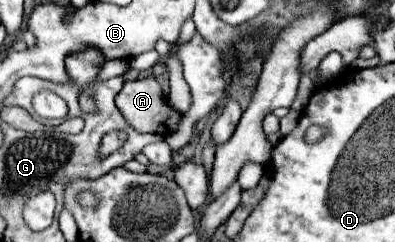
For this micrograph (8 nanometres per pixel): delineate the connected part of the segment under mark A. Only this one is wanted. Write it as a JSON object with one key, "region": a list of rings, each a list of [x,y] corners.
{"region":[[[154,77],[126,81],[116,95],[116,107],[138,133],[168,137],[182,119],[182,115],[164,101],[164,91]]]}

